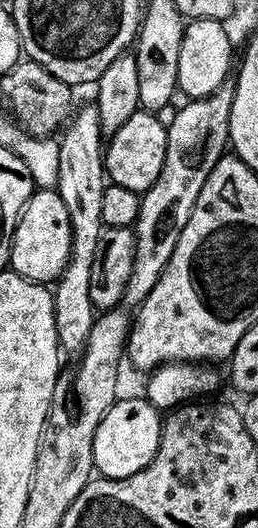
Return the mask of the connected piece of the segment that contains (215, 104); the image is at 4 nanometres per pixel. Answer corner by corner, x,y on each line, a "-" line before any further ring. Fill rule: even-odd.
228,76
224,82
216,88
209,96
204,98
192,98
184,101
184,106
172,116
171,122
166,123
167,143
165,144
165,164
161,164
161,176
157,176
157,180
150,186
139,199
139,219
133,227
135,232
135,255
133,256
133,272
129,276
129,284
125,288
125,296
123,302
131,305
131,308
137,308
144,300
145,296
149,296
149,292
153,288
153,284
157,284
157,280
161,276
161,272
165,272
165,264
169,264
169,256
173,256
173,248
177,248
177,236
181,236
181,228
185,228
185,223
189,220
189,212
193,212
193,204
197,204
197,196
201,192
201,188
205,188
205,180
209,180
209,172
213,172
213,168
217,164
217,160
222,158
229,146
231,133
229,132
229,116
233,108
233,96
235,95
235,78

